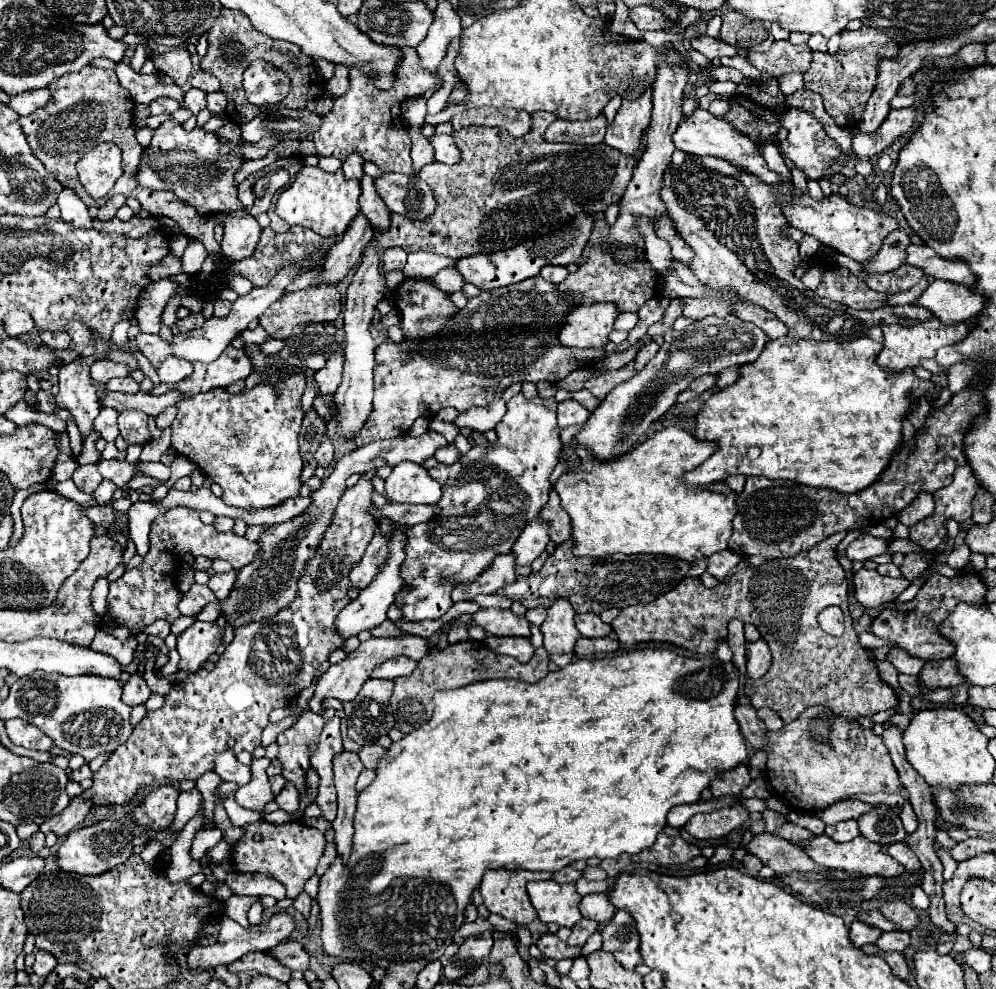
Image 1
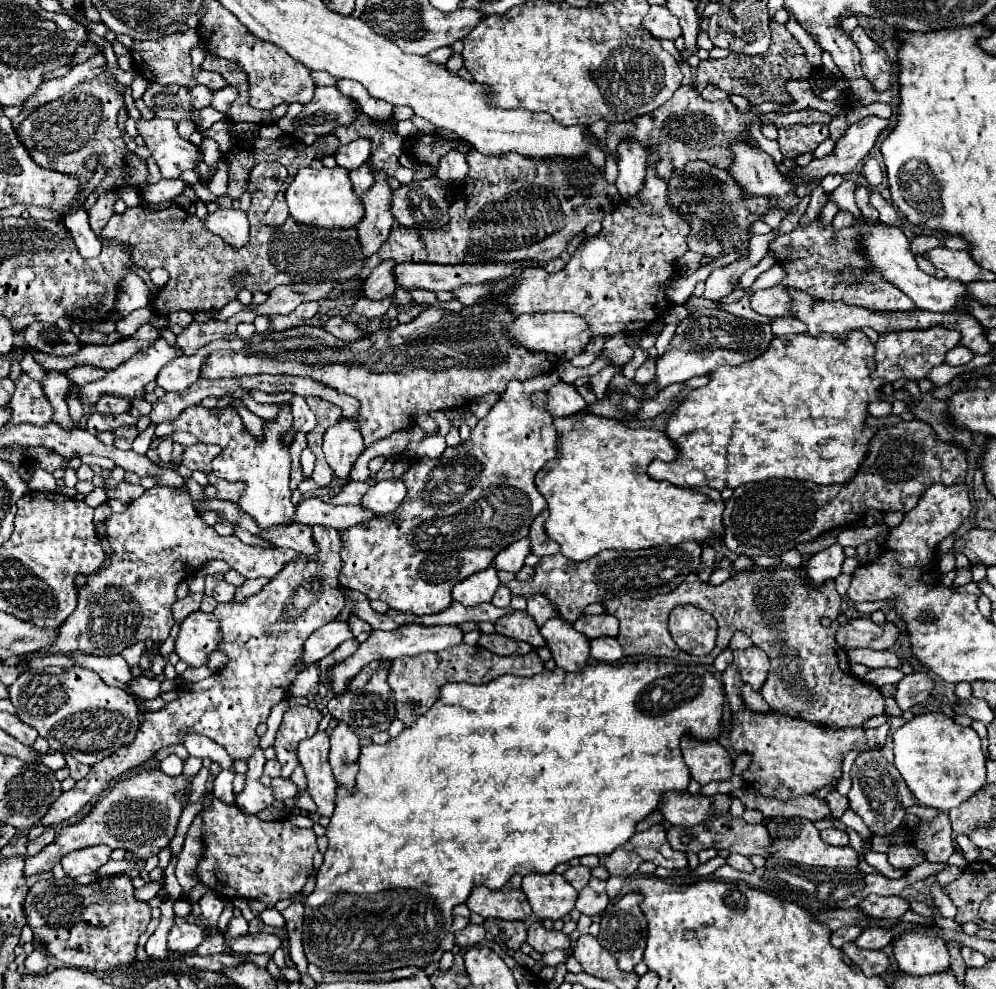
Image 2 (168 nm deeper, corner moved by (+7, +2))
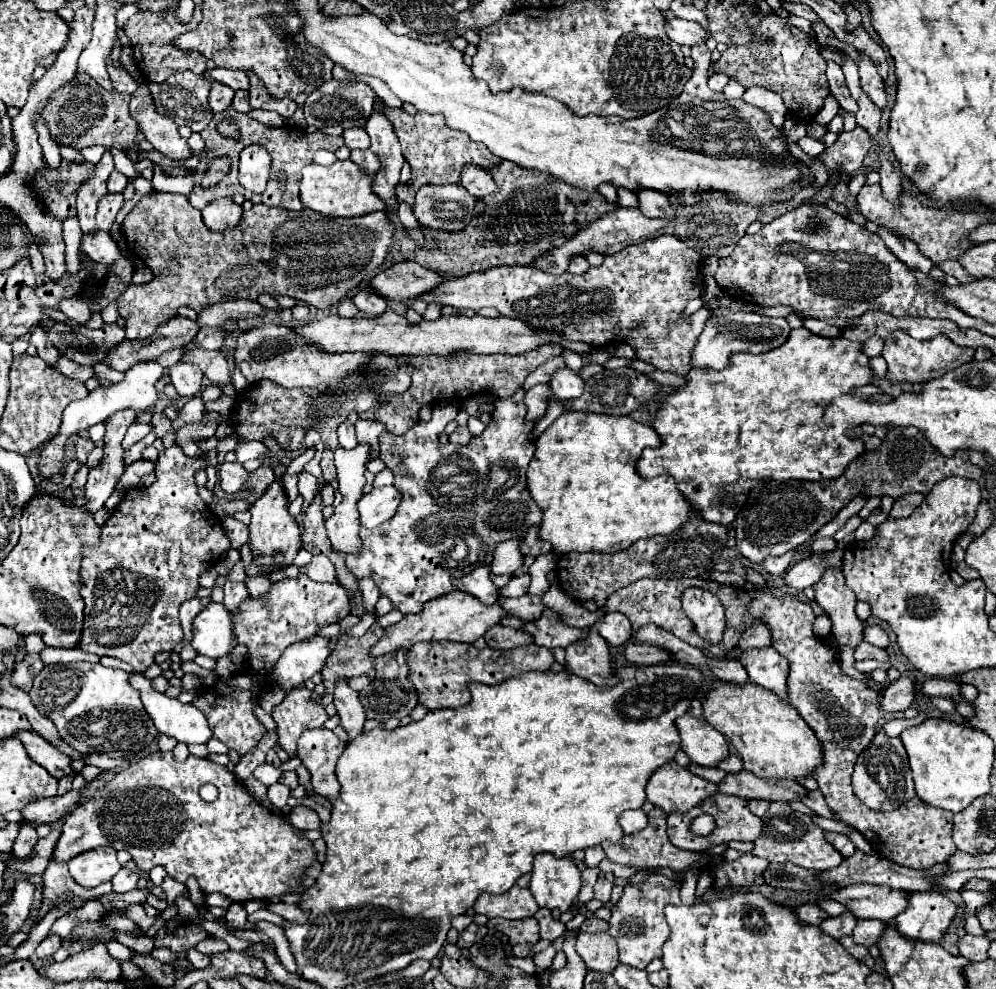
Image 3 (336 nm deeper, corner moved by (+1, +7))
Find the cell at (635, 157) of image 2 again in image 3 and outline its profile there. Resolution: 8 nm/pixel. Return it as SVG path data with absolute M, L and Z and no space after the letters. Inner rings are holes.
M641 189L641 193L637 193L637 199L639 199L639 209L645 217L673 215L673 209L669 207L665 193L657 193L655 189Z

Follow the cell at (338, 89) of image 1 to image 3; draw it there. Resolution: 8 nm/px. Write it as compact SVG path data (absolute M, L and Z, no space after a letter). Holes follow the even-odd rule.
M385 109L383 111L389 121L395 127L395 133L401 141L403 147L403 155L405 161L411 165L411 185L413 187L397 187L397 197L399 201L407 201L409 205L413 205L415 201L415 193L421 185L425 183L435 183L435 185L447 185L447 183L459 183L459 175L461 169L467 163L475 163L479 167L489 169L491 165L499 165L501 159L495 157L493 153L487 151L485 145L471 141L465 133L449 129L445 125L445 119L441 115L429 115L429 113L417 113L417 115L409 115L403 109Z

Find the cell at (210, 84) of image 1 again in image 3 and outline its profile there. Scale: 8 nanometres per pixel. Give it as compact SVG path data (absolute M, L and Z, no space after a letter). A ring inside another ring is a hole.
M215 67L215 69L209 71L209 75L211 75L213 81L219 81L219 83L231 87L231 89L247 89L249 87L249 77L241 71L237 71L237 69L219 69L219 67Z

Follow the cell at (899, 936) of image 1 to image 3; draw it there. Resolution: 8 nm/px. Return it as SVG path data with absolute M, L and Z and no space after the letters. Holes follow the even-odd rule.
M857 921L857 927L853 931L853 939L857 945L863 945L863 947L873 947L877 945L881 933L885 933L885 929L889 927L891 923L887 921Z

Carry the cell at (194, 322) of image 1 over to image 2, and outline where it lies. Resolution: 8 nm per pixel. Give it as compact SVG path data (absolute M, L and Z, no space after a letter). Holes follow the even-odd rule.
M249 309L240 311L239 313L231 316L227 322L203 322L203 324L189 324L179 336L177 336L177 346L183 350L185 356L193 356L197 354L197 350L213 340L227 338L231 334L235 334L237 324L239 323L253 323L256 315Z

